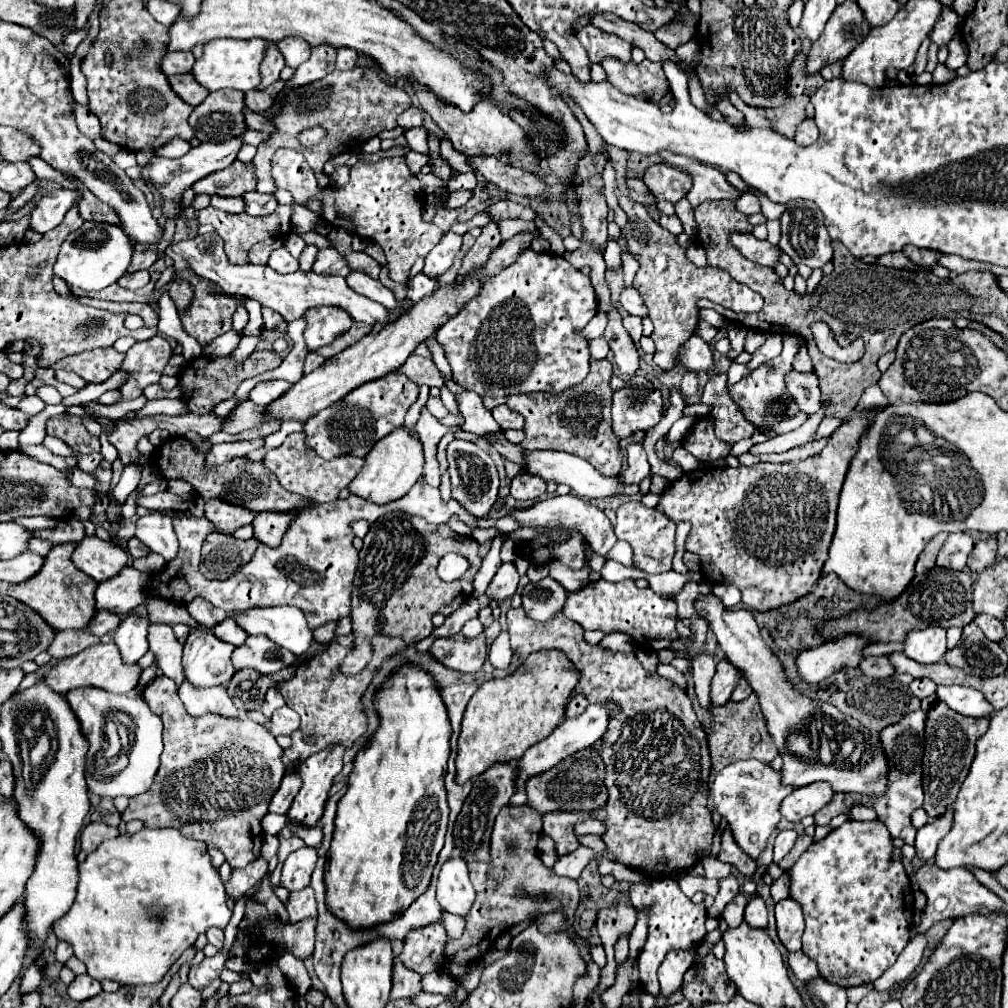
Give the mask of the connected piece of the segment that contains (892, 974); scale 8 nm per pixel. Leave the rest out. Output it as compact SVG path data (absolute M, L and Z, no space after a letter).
M922 933L914 935L908 941L908 947L900 953L898 961L880 977L874 981L874 989L876 991L888 991L892 987L896 987L900 981L910 979L910 975L914 973L914 969L918 967L918 963L924 957L924 949L926 949L926 939Z

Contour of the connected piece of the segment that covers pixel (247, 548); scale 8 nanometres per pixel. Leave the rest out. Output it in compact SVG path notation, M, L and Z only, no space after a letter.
M218 531L210 533L208 537L206 541L210 541L210 551L206 551L208 547L202 547L200 561L200 573L206 579L224 581L232 577L244 563L248 563L254 557L254 551L258 547L256 539L240 541L230 535L220 535Z

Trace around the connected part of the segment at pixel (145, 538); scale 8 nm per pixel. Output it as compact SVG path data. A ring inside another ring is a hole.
M152 511L148 517L140 517L136 523L136 537L154 553L160 553L166 561L178 555L178 539L172 529L170 517Z

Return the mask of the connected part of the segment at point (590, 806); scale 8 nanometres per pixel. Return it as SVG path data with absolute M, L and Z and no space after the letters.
M588 747L584 751L578 751L576 755L570 755L568 759L560 761L552 771L546 771L544 775L536 775L526 783L528 793L528 805L532 805L538 813L548 813L556 809L580 809L580 811L594 811L602 807L608 799L606 787L604 787L604 775L606 767L596 753L594 747Z

